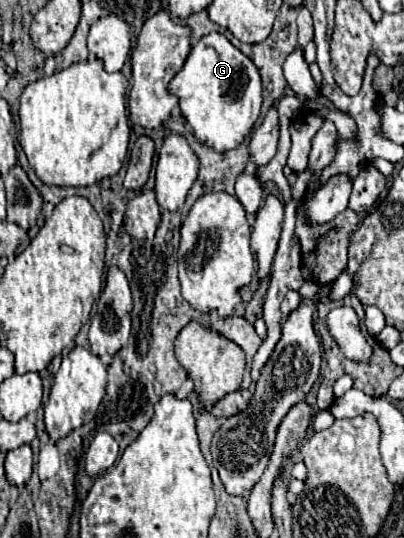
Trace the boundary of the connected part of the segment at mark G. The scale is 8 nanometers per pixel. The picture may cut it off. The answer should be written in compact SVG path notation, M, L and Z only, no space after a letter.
M221 33L203 35L191 49L167 91L179 99L179 109L195 139L219 153L237 149L251 133L261 113L261 77L255 63Z

